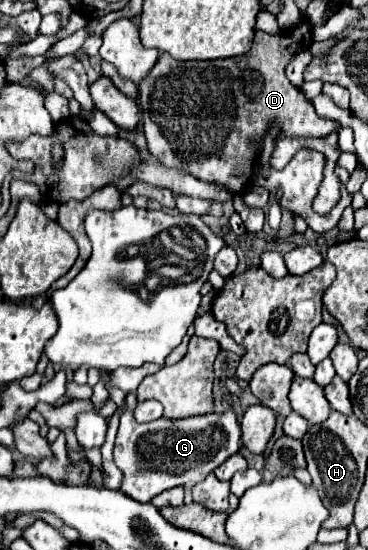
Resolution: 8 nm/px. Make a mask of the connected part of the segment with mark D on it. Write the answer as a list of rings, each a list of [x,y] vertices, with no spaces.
[[[302,16],[300,24],[296,28],[292,28],[294,32],[288,32],[286,36],[272,36],[272,34],[266,34],[266,32],[260,32],[256,30],[256,36],[254,36],[254,44],[250,48],[248,54],[244,56],[238,56],[238,58],[230,58],[230,60],[208,60],[208,62],[178,62],[174,60],[172,56],[168,54],[160,54],[158,62],[154,64],[154,68],[148,72],[148,76],[138,84],[138,102],[140,102],[140,108],[142,108],[142,130],[144,130],[144,136],[146,136],[146,142],[148,142],[148,150],[154,158],[158,158],[158,162],[162,162],[164,166],[168,168],[178,168],[178,170],[184,170],[184,172],[190,172],[194,178],[198,180],[204,180],[204,182],[216,182],[216,184],[222,184],[226,186],[232,194],[244,194],[250,186],[252,186],[252,174],[254,174],[254,168],[256,168],[256,158],[258,154],[254,154],[252,150],[252,144],[260,138],[260,134],[264,134],[266,128],[272,128],[274,124],[278,124],[284,132],[288,132],[288,136],[328,136],[330,132],[338,132],[340,130],[340,124],[334,122],[334,120],[328,120],[328,118],[320,118],[316,112],[314,112],[314,106],[312,102],[302,94],[300,88],[292,86],[290,80],[286,78],[284,74],[284,68],[288,64],[288,60],[298,52],[302,50],[308,42],[312,42],[312,28],[310,24],[306,22],[306,16]]]

